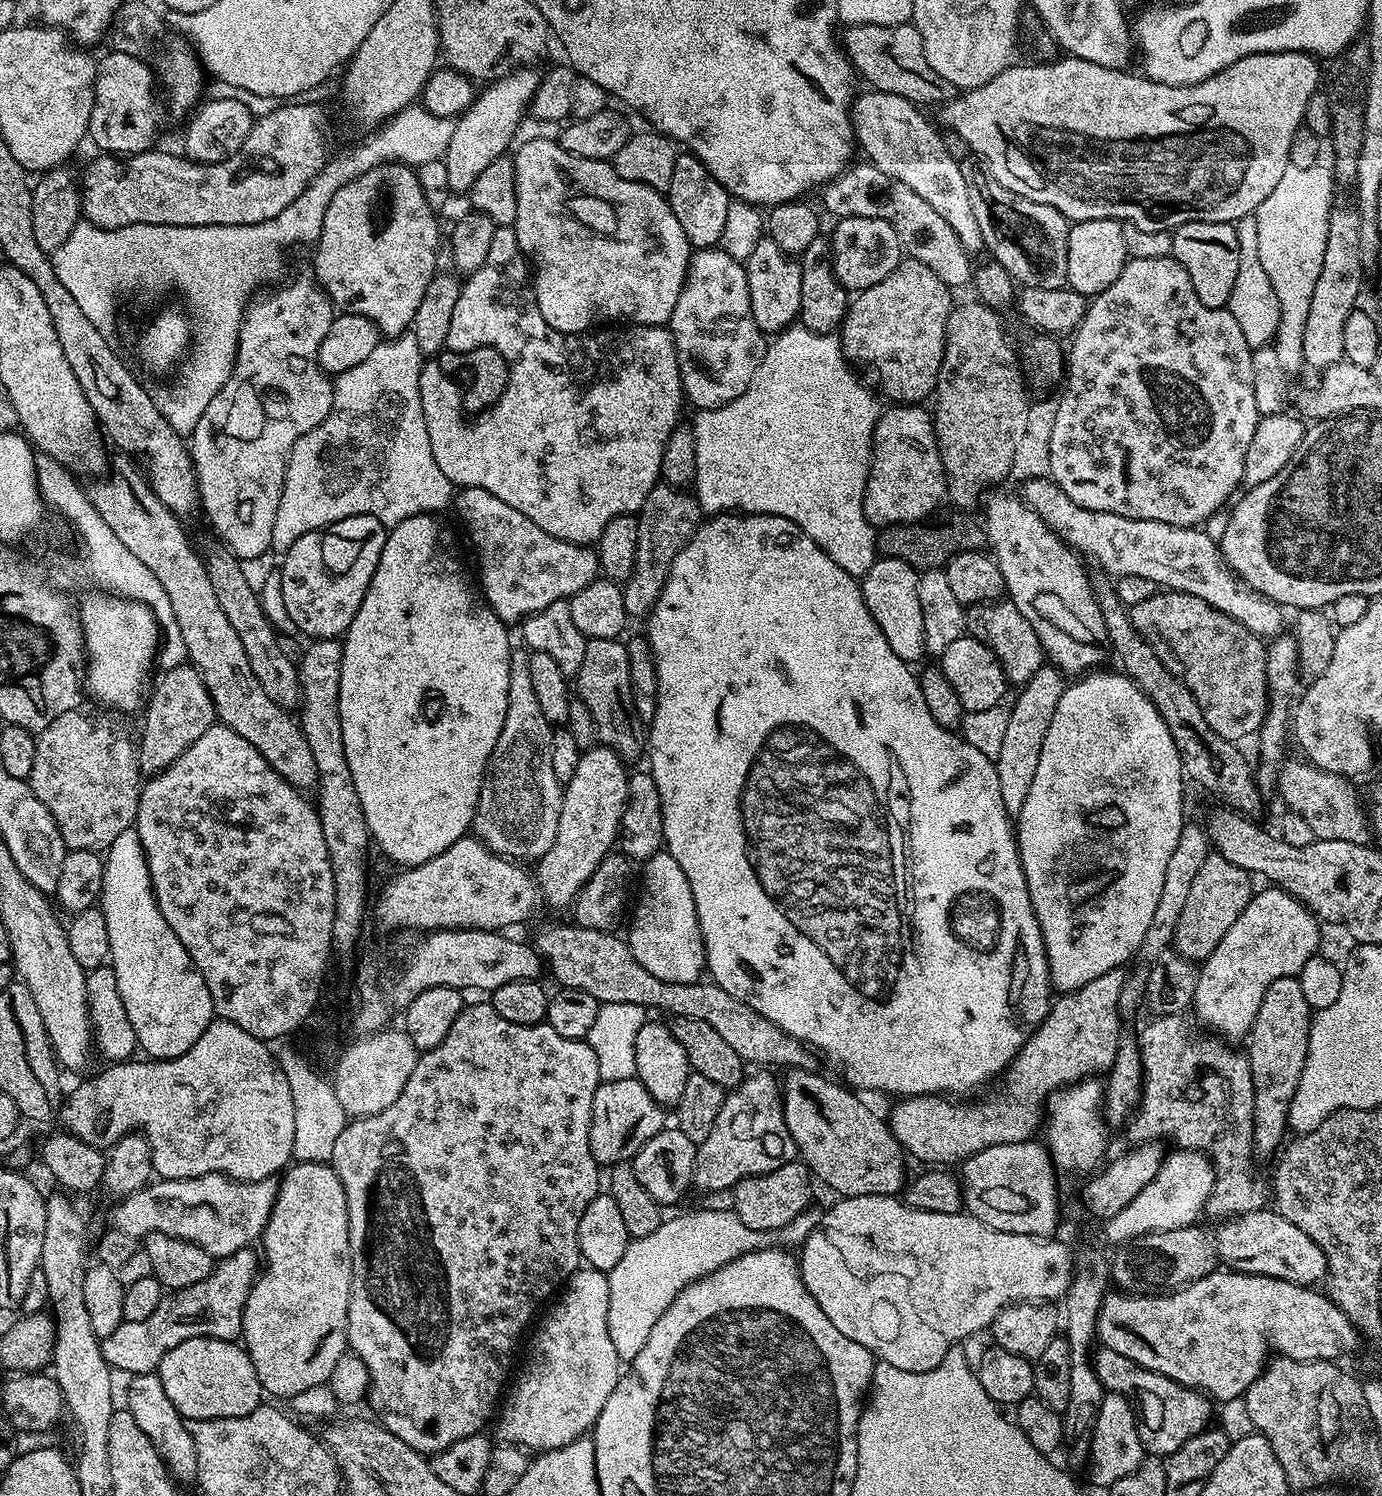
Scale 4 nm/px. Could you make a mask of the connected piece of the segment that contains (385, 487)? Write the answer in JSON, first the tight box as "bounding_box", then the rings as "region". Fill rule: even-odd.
{"bounding_box":[271,330,454,554],"region":[[[411,330],[403,336],[385,339],[354,370],[335,377],[332,385],[332,409],[314,430],[302,434],[288,455],[282,502],[274,518],[271,551],[283,554],[306,534],[330,526],[342,518],[373,516],[391,526],[408,516],[440,514],[454,500],[454,485],[438,470],[434,450],[430,450],[430,434],[426,434],[426,418],[422,414],[420,372],[426,360],[418,350],[418,338]]]}

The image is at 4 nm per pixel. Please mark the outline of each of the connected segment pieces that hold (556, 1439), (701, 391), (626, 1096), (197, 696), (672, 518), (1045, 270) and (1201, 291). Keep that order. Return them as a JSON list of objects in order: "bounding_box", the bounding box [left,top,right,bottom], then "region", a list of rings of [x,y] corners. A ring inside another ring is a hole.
[{"bounding_box":[495,1266,622,1454],"region":[[[584,1266],[568,1277],[559,1293],[560,1301],[545,1314],[544,1321],[536,1332],[532,1353],[529,1354],[520,1377],[513,1384],[511,1381],[503,1397],[502,1407],[495,1421],[496,1428],[500,1431],[499,1439],[503,1443],[514,1444],[529,1453],[539,1454],[573,1444],[595,1425],[598,1414],[602,1414],[602,1406],[606,1406],[606,1398],[610,1398],[622,1375],[622,1363],[610,1340],[610,1331],[607,1330],[609,1292],[607,1275],[597,1268]]]},{"bounding_box":[666,246,766,409],"region":[[[719,246],[693,251],[688,276],[684,280],[682,294],[678,296],[678,306],[674,306],[666,327],[672,334],[678,354],[684,394],[687,403],[691,407],[693,404],[693,409],[721,408],[723,404],[734,402],[734,398],[748,389],[750,378],[754,378],[754,370],[760,365],[766,336],[754,322],[754,314],[750,310],[750,286],[741,261],[730,258],[730,254],[723,252]]]},{"bounding_box":[590,1080,666,1166],"region":[[[640,1080],[603,1081],[594,1094],[590,1114],[590,1150],[597,1164],[611,1166],[629,1163],[650,1138],[666,1127],[664,1112],[665,1109]]]},{"bounding_box":[138,663,217,773],"region":[[[191,663],[179,664],[177,668],[167,669],[164,677],[156,684],[156,689],[147,697],[148,709],[144,712],[144,729],[138,739],[138,763],[141,773],[161,772],[178,754],[185,752],[212,724],[217,723],[216,707],[206,690],[206,682]]]},{"bounding_box":[623,482,702,618],"region":[[[660,482],[654,490],[650,490],[646,502],[636,516],[636,521],[638,522],[638,554],[632,567],[632,574],[623,585],[623,589],[629,617],[644,618],[656,605],[656,599],[660,596],[662,586],[668,577],[668,568],[674,562],[674,558],[700,527],[702,513],[695,495],[677,490],[671,484]]]},{"bounding_box":[963,163,1070,290],"region":[[[972,163],[963,165],[966,190],[970,190],[970,206],[974,206],[974,218],[978,218],[978,230],[982,230],[984,246],[991,259],[997,260],[1017,285],[1042,290],[1065,287],[1068,283],[1066,246],[1070,222],[1054,210],[1054,206],[1030,202],[1030,198],[1006,190],[1006,186],[989,176],[979,163]]]},{"bounding_box":[1171,220,1238,308],"region":[[[1191,220],[1172,232],[1171,257],[1190,274],[1194,294],[1204,305],[1211,308],[1227,305],[1230,290],[1234,290],[1234,278],[1238,278],[1238,234],[1233,225]]]}]

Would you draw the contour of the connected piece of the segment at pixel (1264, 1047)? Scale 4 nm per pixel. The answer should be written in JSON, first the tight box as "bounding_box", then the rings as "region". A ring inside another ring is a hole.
{"bounding_box":[1246,976,1314,1157],"region":[[[1295,976],[1278,978],[1278,982],[1273,982],[1270,990],[1266,990],[1266,998],[1262,998],[1262,1006],[1258,1006],[1258,1014],[1252,1023],[1252,1030],[1246,1037],[1246,1045],[1248,1044],[1246,1055],[1254,1082],[1256,1125],[1252,1146],[1261,1157],[1270,1155],[1272,1151],[1275,1153],[1285,1143],[1284,1132],[1289,1131],[1290,1102],[1294,1098],[1294,1090],[1298,1090],[1298,1078],[1302,1078],[1302,1066],[1306,1066],[1313,1015],[1314,1010],[1302,994],[1299,979]]]}

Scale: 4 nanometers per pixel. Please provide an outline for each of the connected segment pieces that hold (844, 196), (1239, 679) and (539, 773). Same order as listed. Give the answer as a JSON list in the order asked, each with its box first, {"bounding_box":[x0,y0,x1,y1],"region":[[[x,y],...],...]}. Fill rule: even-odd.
[{"bounding_box":[823,162,974,290],"region":[[[870,162],[863,163],[853,163],[845,168],[843,174],[823,185],[823,211],[828,211],[832,218],[857,216],[890,222],[894,234],[898,234],[901,249],[911,259],[922,262],[922,266],[930,266],[930,270],[934,270],[934,274],[938,274],[938,278],[953,290],[967,285],[974,271],[974,260],[962,242],[958,242],[958,234],[954,234],[954,230],[950,230],[950,226],[934,211],[934,206],[927,205],[918,194],[914,194],[914,190],[910,190],[910,186],[882,174],[882,170]]]},{"bounding_box":[1128,590,1268,742],"region":[[[1157,590],[1146,602],[1128,609],[1134,630],[1154,650],[1170,670],[1194,694],[1194,702],[1202,710],[1210,730],[1222,738],[1241,742],[1247,736],[1255,737],[1260,731],[1268,709],[1266,682],[1266,644],[1246,626],[1222,614],[1194,594]],[[1244,688],[1256,688],[1252,696]]]},{"bounding_box":[471,651,564,862],"region":[[[513,651],[506,722],[488,759],[471,826],[476,839],[499,856],[507,856],[517,862],[538,862],[546,850],[554,846],[564,790],[558,778],[554,778],[550,758],[553,731],[554,726],[546,714],[542,714],[542,706],[538,706],[538,698],[530,682],[530,655],[527,651]]]}]

